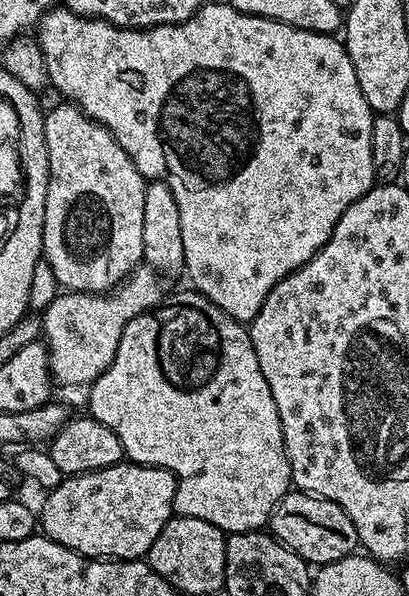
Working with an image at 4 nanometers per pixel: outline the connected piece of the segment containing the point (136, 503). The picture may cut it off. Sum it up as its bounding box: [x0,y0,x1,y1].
[38,463,176,561]

